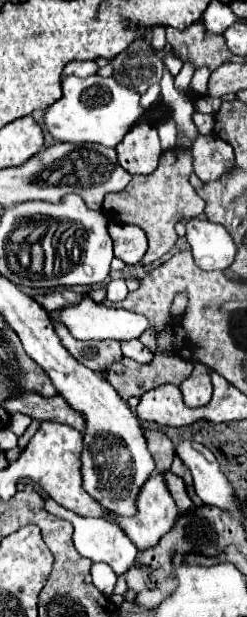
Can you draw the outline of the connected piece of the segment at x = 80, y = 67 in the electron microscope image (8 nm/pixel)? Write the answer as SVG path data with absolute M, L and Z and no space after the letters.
M77 61L65 67L65 75L77 75L77 77L91 77L91 75L97 75L97 71L99 71L99 65L95 61Z

